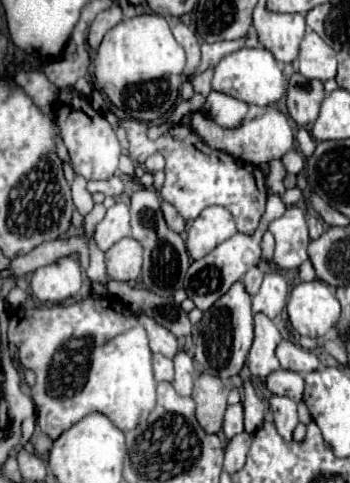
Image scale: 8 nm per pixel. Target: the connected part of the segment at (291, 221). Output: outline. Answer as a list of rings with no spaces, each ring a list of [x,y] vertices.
[[[297,205],[287,207],[285,213],[269,225],[269,231],[275,235],[275,265],[281,269],[297,269],[307,261],[307,219],[305,211]]]

